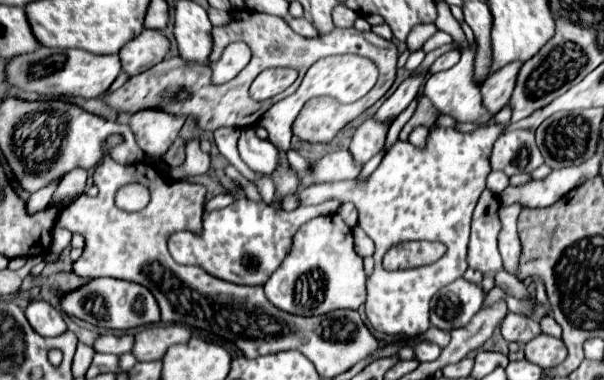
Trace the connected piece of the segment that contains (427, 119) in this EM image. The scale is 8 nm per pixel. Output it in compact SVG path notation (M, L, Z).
M418 95L418 109L416 109L416 113L414 113L414 117L404 125L404 129L402 129L402 133L400 133L400 139L408 139L408 135L410 135L410 131L414 129L414 127L418 127L418 125L426 125L428 129L432 129L432 127L436 127L436 109L432 107L432 103L428 101L428 97L424 97L424 95Z

